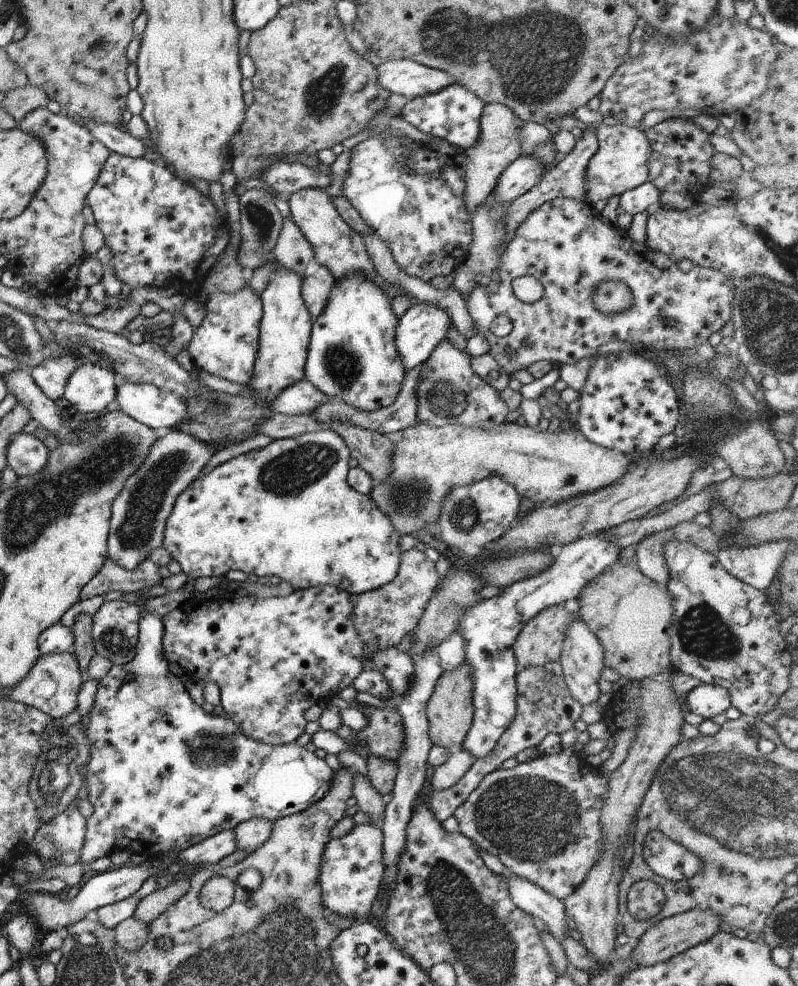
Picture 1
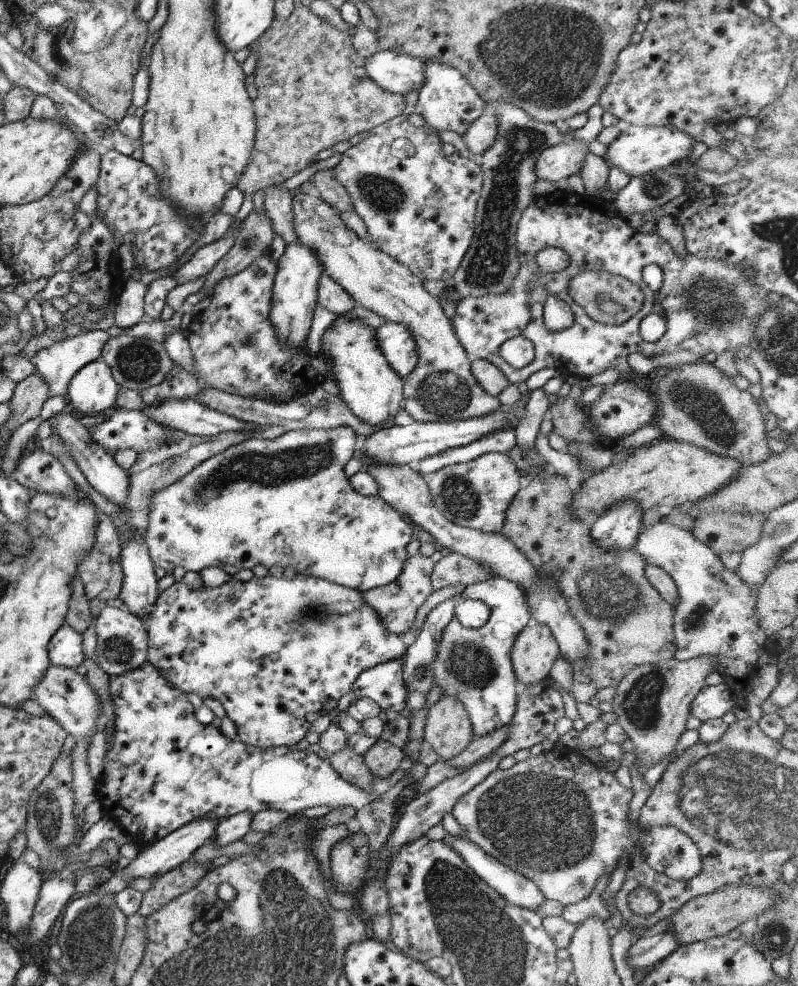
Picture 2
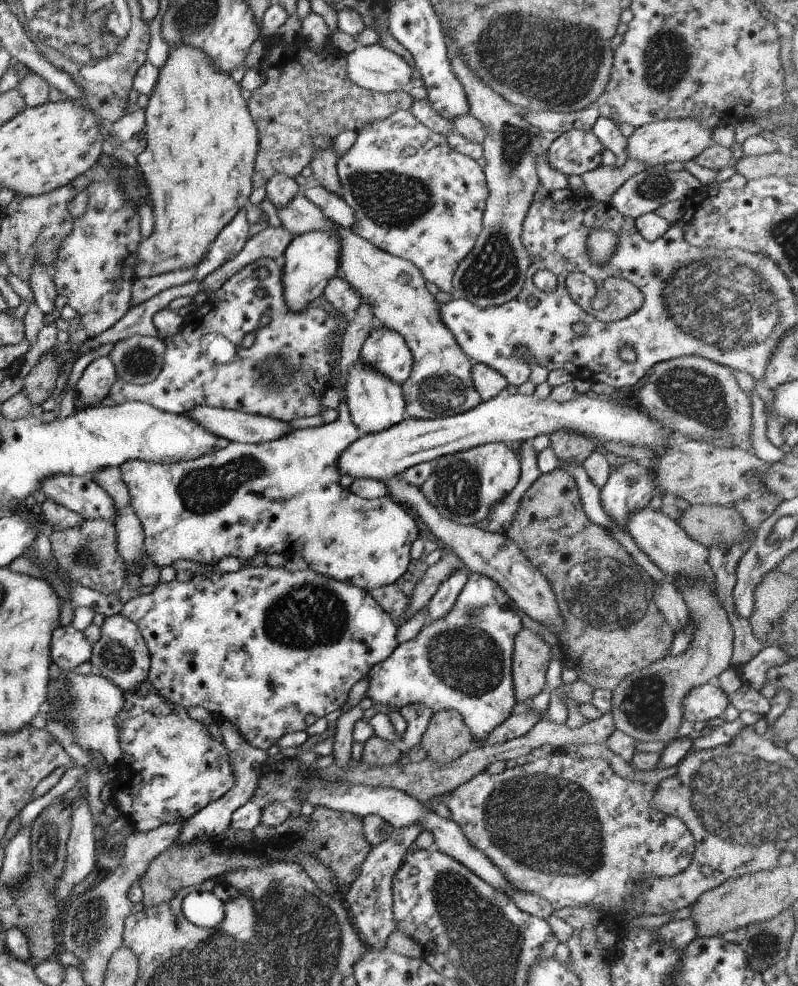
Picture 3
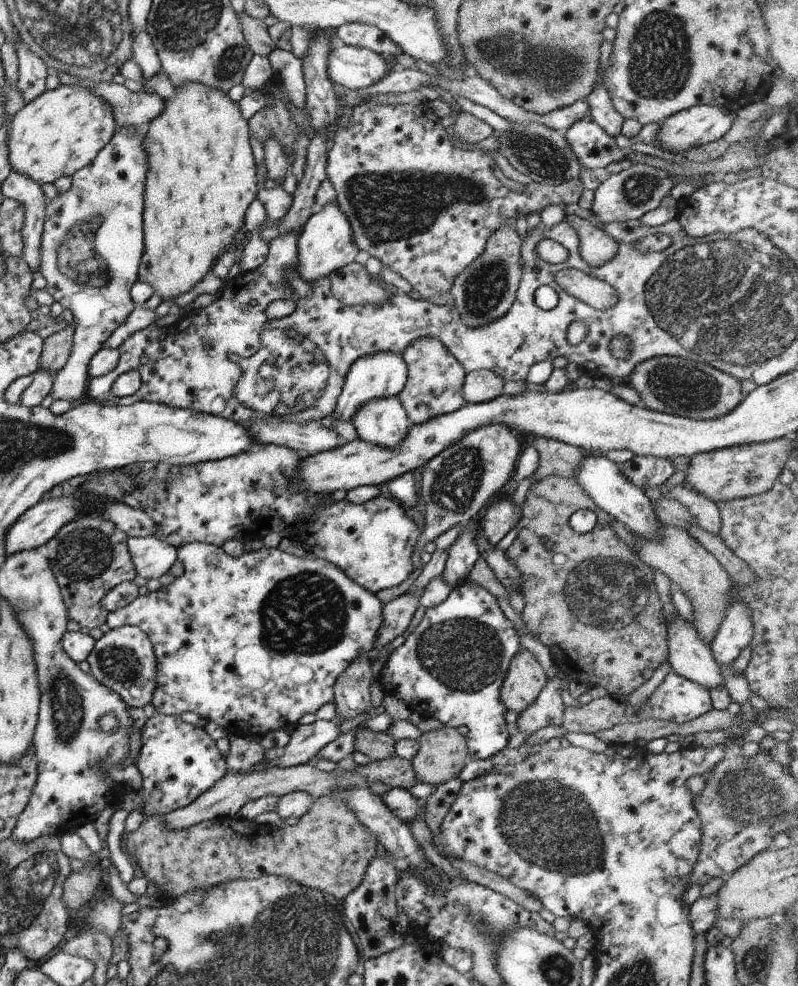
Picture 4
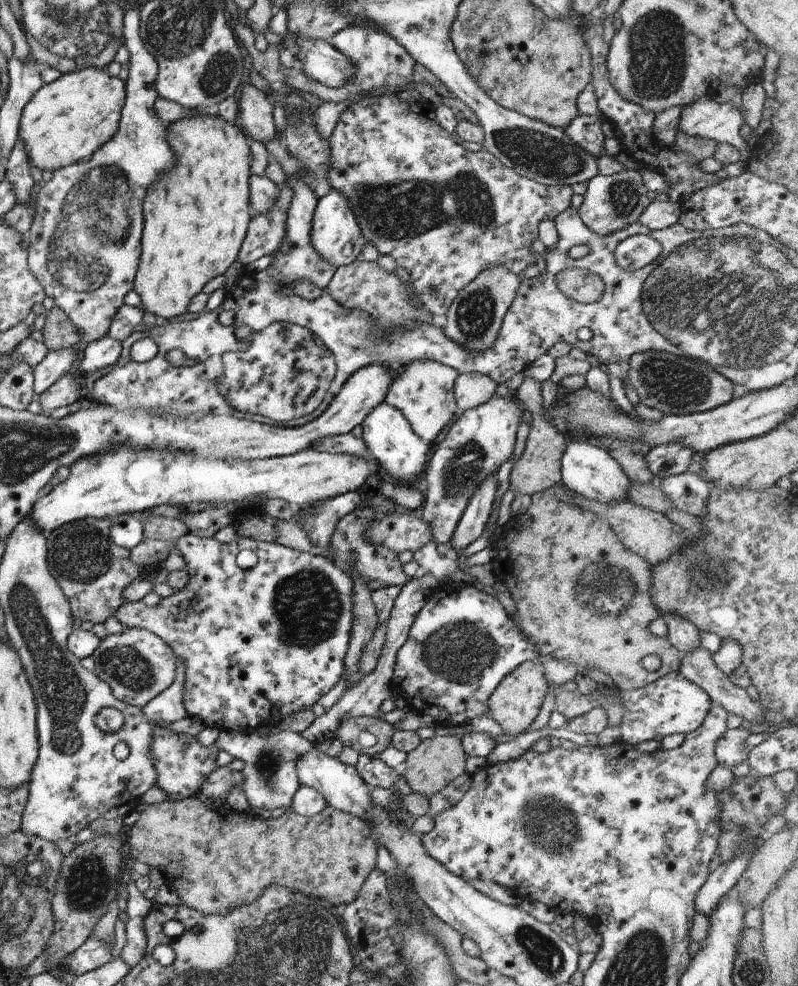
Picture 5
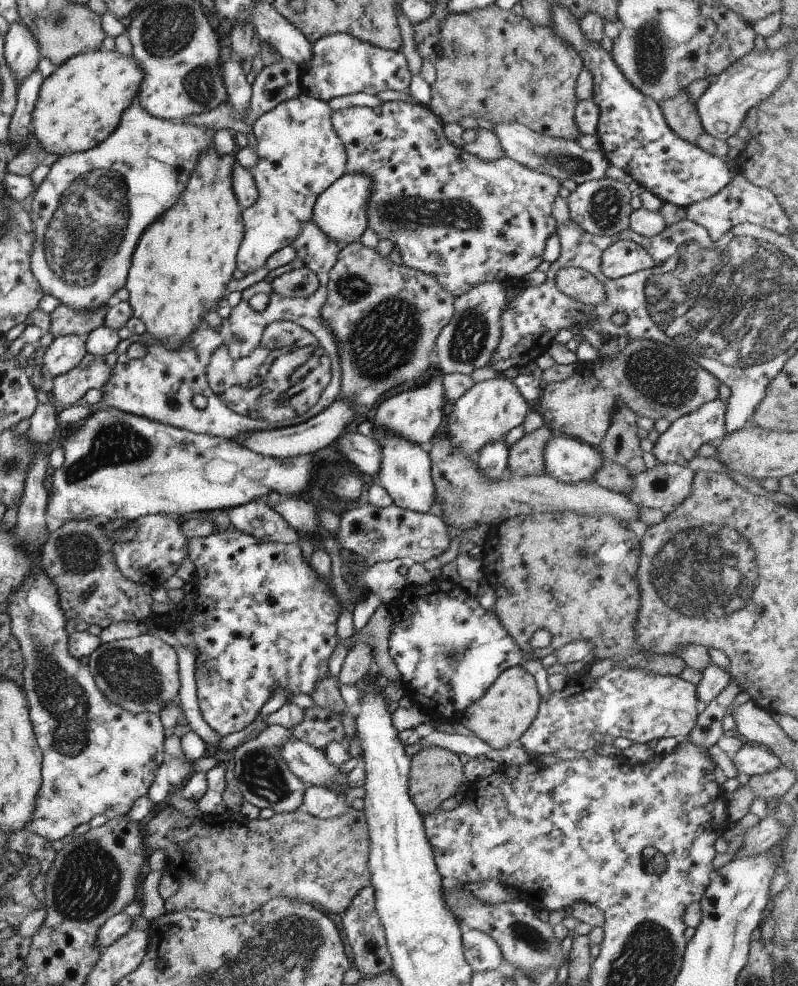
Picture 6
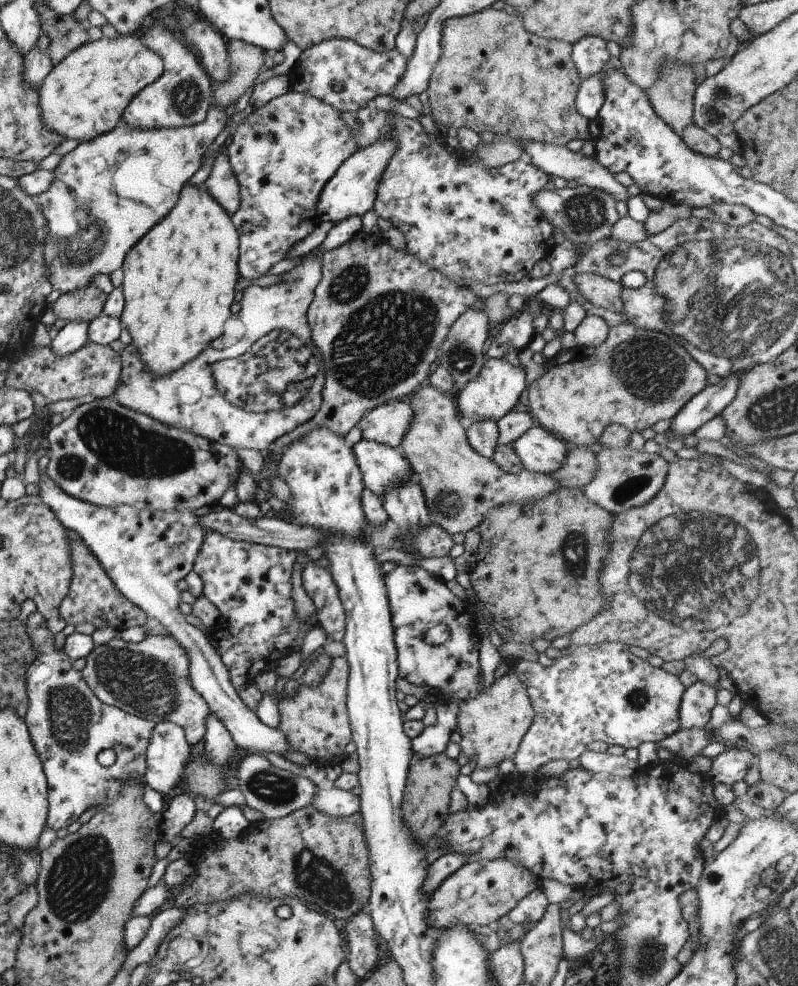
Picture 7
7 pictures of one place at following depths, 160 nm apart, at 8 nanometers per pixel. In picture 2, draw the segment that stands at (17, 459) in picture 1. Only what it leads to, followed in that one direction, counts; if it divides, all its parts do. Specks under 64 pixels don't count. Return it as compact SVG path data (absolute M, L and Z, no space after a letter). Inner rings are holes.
M45 446L22 450L11 477L29 490L57 493L66 497L81 497L77 486L64 472L63 466Z

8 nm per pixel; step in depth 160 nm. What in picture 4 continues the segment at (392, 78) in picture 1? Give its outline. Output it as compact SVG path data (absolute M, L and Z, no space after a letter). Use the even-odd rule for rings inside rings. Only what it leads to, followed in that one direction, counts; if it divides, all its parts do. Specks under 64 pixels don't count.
M343 45L328 51L326 73L330 82L356 91L379 82L390 70L380 54L366 48Z

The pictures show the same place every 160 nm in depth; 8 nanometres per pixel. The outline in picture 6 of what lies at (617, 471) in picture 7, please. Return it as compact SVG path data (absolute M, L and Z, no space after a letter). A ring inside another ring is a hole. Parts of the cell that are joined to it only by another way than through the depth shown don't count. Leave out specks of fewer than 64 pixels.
M659 465L632 474L632 490L625 495L641 507L663 509L666 513L679 506L692 489L694 472L681 465Z

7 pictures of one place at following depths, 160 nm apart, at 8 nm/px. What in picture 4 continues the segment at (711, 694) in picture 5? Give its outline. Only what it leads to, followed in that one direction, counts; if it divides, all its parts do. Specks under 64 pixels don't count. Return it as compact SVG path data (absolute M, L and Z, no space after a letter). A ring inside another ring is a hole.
M675 610L666 624L666 645L671 670L683 678L704 686L709 692L723 687L725 680L709 646L698 636L694 626Z

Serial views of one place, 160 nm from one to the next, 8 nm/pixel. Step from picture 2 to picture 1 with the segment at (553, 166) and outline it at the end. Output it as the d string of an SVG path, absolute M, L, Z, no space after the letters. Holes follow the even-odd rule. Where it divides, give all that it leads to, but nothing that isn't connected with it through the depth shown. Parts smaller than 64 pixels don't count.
M518 157L499 174L490 192L493 192L497 202L513 202L515 198L531 190L535 184L539 184L543 174L543 168L537 158Z

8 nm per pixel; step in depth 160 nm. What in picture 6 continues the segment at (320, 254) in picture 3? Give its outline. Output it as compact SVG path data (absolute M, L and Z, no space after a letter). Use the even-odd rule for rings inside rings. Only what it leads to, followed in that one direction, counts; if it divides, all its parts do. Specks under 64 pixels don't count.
M359 172L343 174L333 184L330 184L321 194L317 195L312 206L310 220L330 241L337 245L351 245L359 241L359 236L365 232L366 198L370 196L370 179Z

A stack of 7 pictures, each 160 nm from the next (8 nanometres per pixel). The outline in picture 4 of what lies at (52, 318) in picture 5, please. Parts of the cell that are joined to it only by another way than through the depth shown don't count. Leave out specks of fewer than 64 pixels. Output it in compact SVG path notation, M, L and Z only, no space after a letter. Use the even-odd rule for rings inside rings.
M73 324L42 340L42 351L39 355L38 370L54 374L67 362L72 347Z

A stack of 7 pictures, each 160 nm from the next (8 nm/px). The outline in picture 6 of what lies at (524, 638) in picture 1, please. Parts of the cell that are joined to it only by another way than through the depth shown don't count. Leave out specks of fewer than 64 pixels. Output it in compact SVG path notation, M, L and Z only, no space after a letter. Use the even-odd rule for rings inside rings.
M515 665L501 672L483 696L472 702L465 709L463 718L457 721L493 750L499 750L509 747L529 728L537 716L539 703L535 679L521 665Z

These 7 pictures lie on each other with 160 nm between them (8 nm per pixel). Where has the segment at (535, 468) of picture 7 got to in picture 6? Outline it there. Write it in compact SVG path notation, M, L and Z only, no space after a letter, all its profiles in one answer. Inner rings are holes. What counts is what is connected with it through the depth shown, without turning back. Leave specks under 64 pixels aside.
M559 434L546 442L543 460L545 474L564 483L593 483L592 477L604 463L598 448Z

